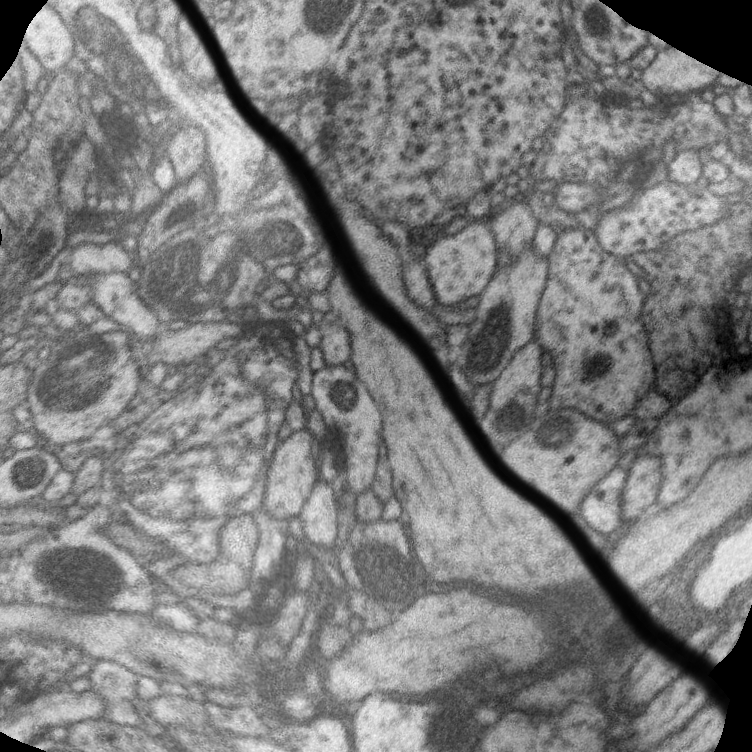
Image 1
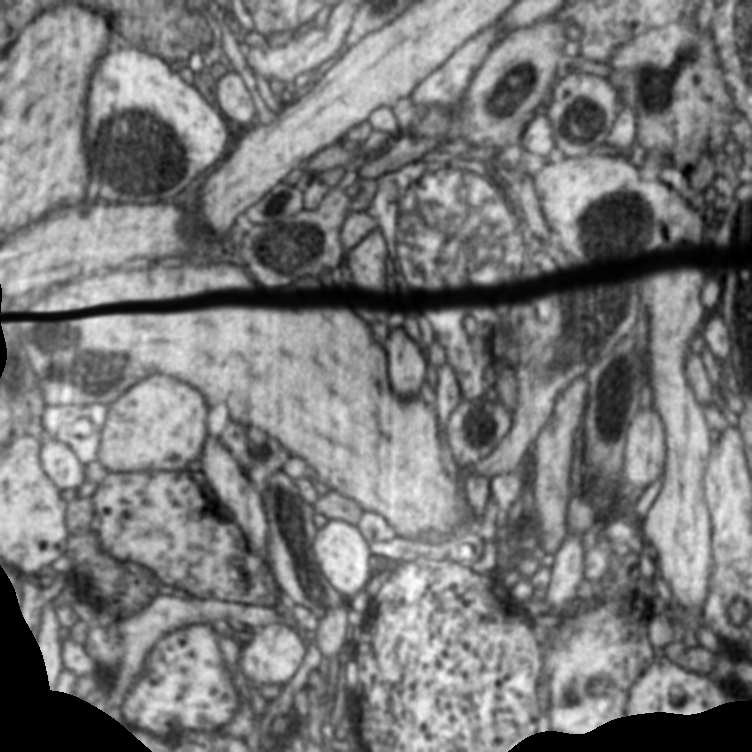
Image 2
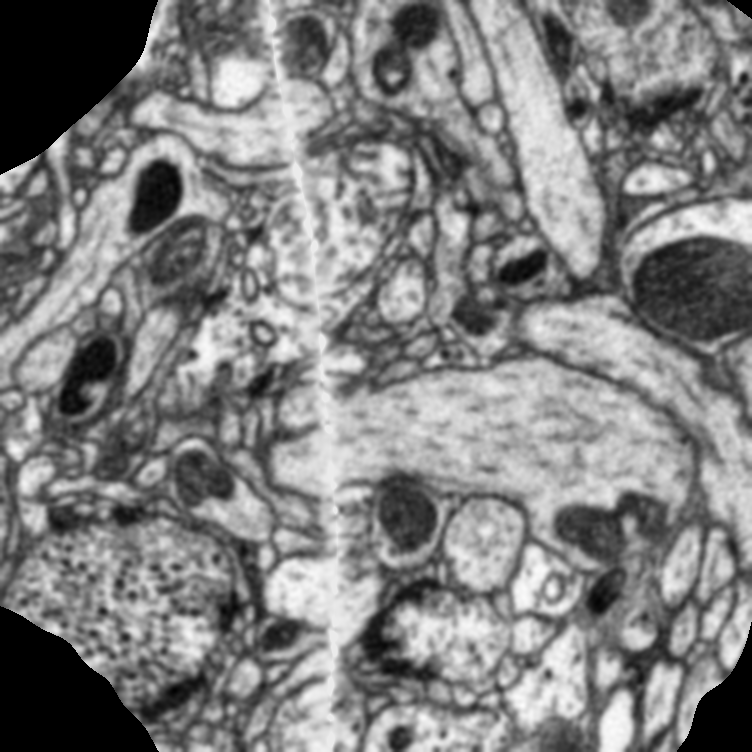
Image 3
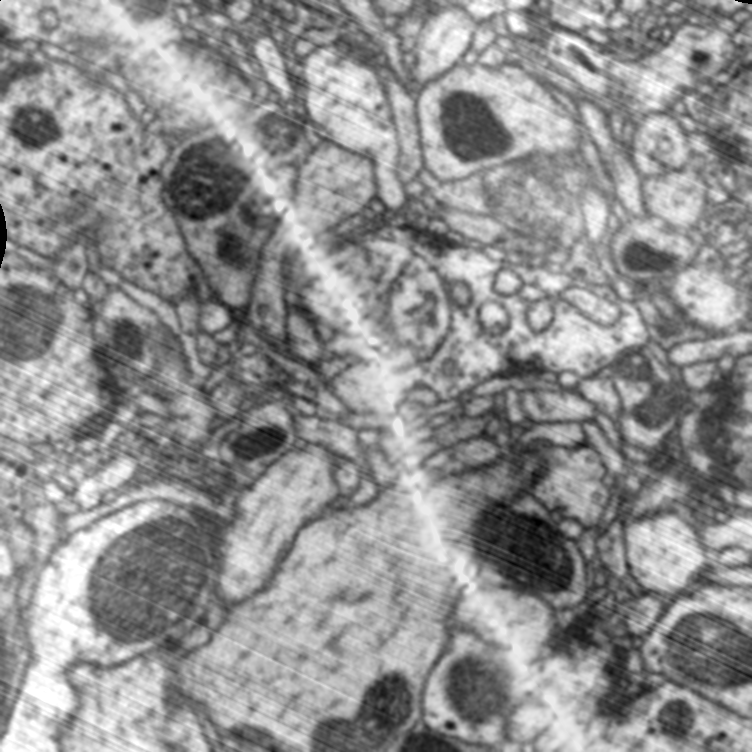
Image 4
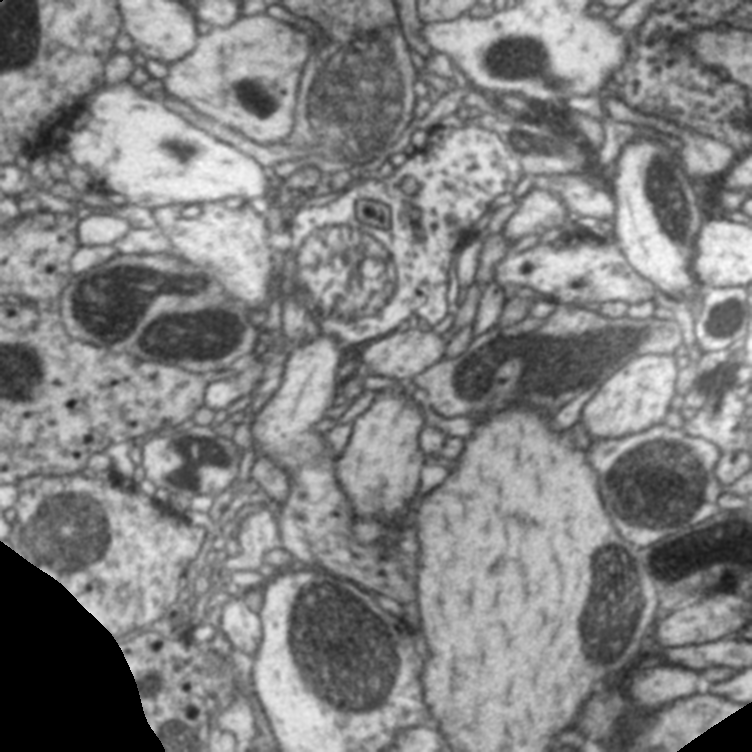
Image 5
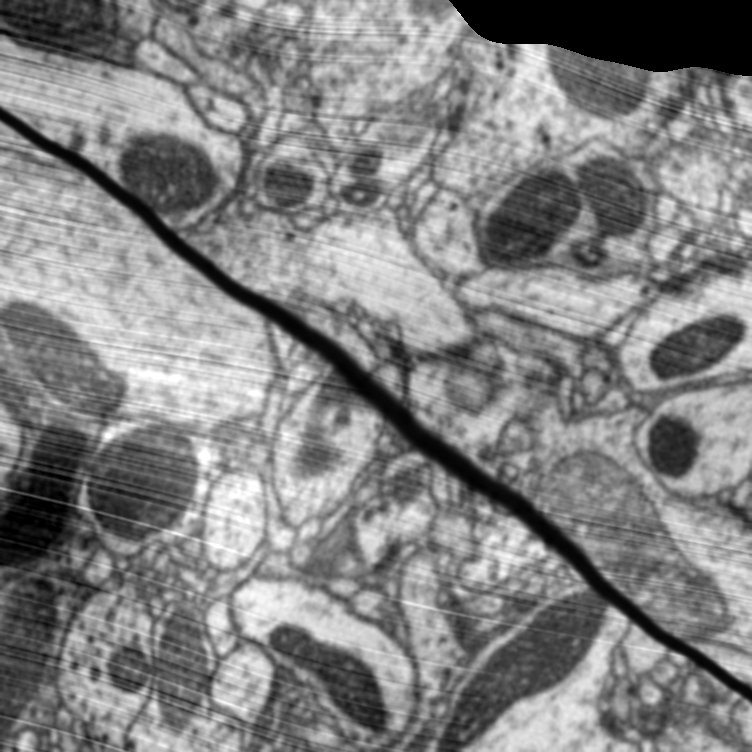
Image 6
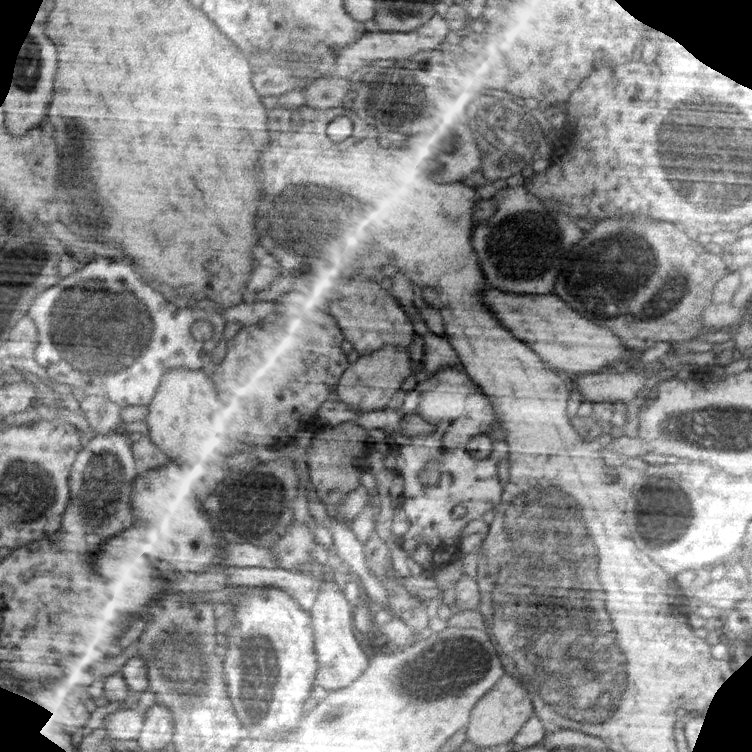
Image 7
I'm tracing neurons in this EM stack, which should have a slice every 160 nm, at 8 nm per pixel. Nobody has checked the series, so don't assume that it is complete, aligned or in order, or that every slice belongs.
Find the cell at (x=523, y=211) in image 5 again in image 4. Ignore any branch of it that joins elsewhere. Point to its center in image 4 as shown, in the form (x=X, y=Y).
(x=538, y=406)

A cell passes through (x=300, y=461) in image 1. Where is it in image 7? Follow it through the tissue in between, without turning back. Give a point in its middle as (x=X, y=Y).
(x=370, y=384)

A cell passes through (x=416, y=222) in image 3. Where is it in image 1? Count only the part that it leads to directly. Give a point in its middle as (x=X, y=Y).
(x=322, y=520)

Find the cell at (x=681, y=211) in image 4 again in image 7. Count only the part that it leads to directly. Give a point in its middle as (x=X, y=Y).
(x=497, y=718)

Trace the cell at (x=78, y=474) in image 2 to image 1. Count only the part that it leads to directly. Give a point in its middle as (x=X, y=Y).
(x=642, y=488)

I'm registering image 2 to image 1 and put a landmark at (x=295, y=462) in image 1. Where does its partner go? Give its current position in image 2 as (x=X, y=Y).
(x=377, y=259)

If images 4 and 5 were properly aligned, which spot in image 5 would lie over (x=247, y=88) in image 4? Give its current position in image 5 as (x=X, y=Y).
(x=53, y=220)

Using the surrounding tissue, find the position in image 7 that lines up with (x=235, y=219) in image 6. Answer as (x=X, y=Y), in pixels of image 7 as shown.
(x=338, y=111)

